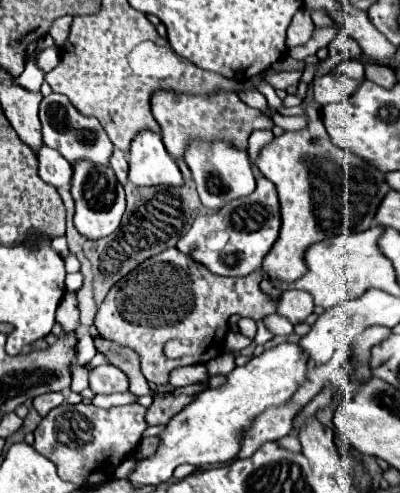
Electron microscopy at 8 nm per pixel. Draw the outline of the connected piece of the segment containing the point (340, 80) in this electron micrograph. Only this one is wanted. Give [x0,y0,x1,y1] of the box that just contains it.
[314,76,360,106]

